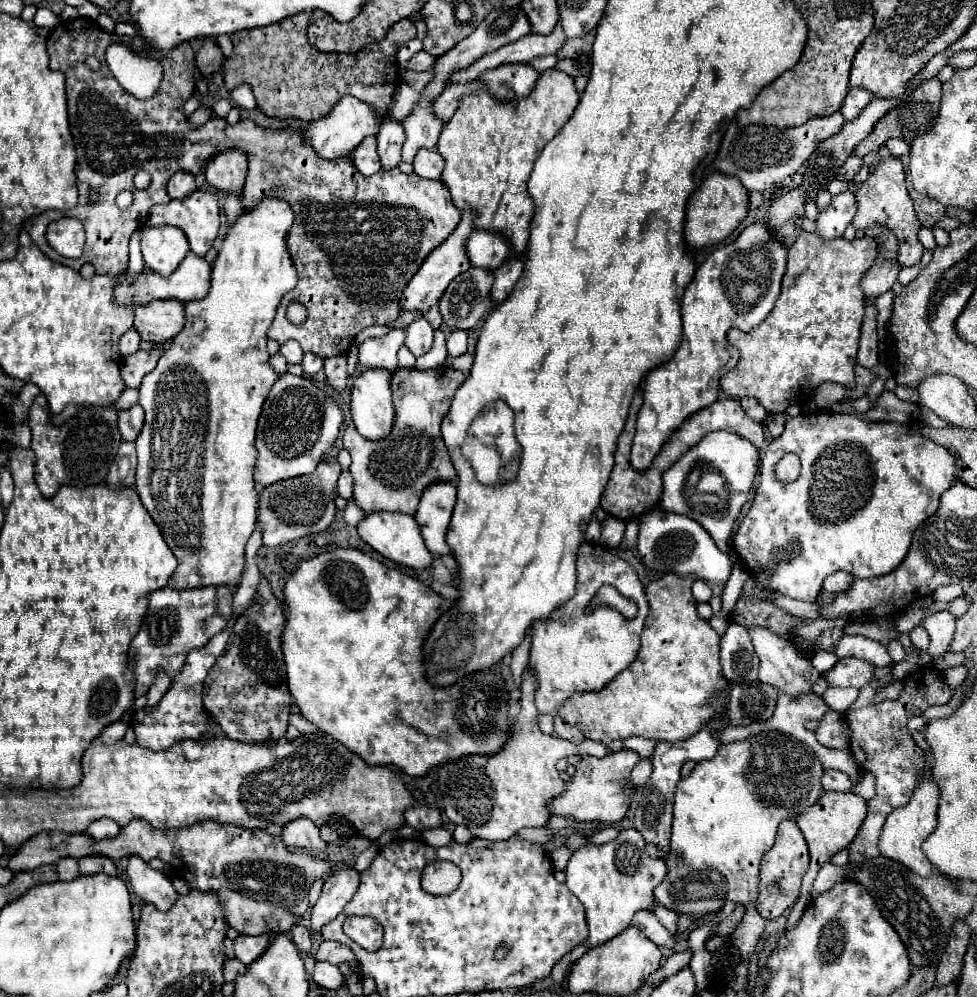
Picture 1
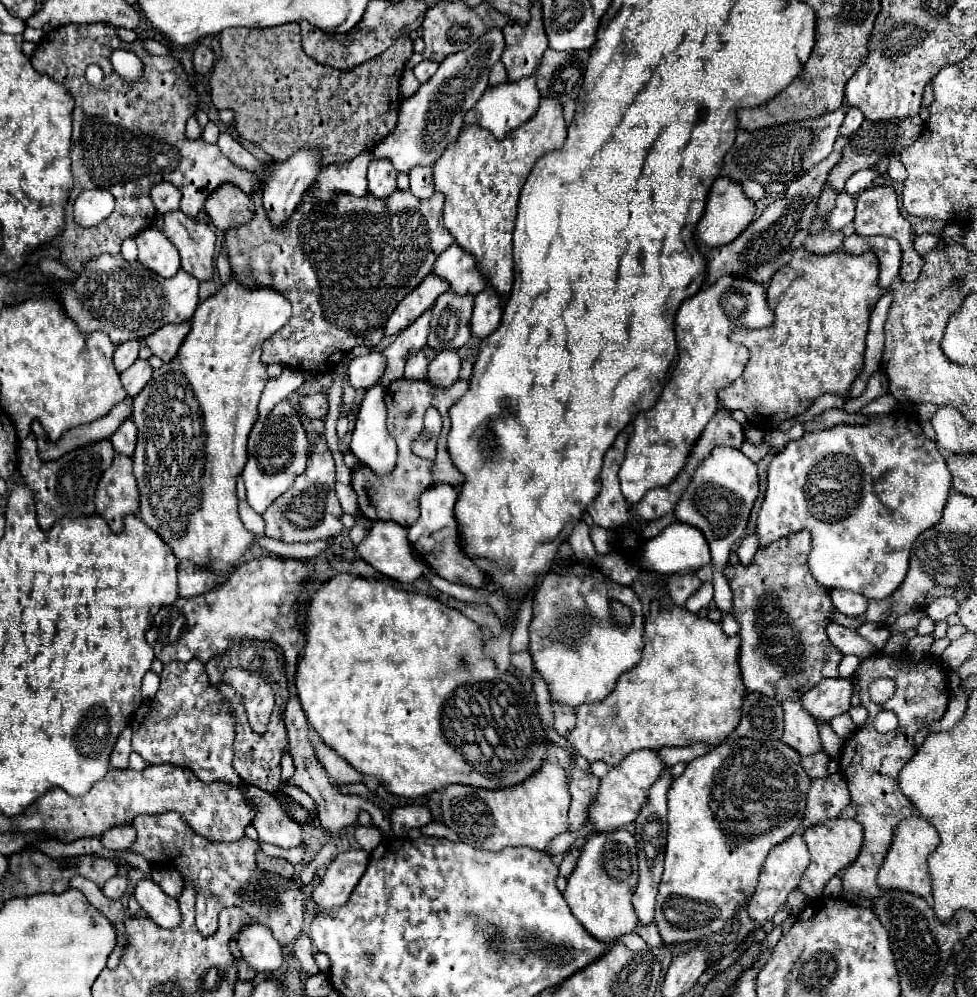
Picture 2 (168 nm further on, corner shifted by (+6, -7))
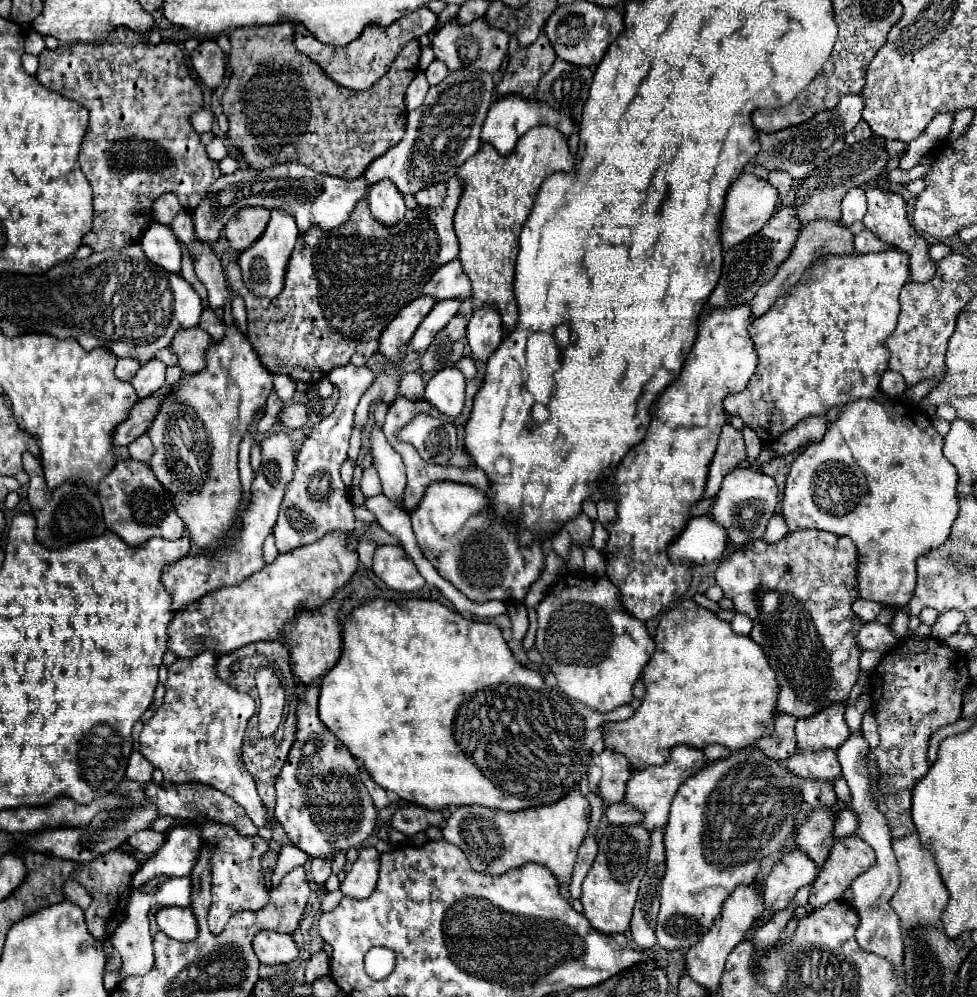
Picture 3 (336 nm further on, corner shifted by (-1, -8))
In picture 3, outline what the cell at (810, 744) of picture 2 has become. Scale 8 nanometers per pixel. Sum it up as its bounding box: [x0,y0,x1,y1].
[786,748,842,782]

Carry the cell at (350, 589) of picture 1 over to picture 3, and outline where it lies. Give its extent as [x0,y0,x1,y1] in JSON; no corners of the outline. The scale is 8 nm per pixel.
[318,598,590,810]

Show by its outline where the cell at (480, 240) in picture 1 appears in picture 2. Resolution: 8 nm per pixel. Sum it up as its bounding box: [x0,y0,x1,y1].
[433,245,487,295]

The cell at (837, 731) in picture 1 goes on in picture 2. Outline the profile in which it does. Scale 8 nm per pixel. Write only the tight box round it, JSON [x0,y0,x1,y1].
[801,751,829,779]

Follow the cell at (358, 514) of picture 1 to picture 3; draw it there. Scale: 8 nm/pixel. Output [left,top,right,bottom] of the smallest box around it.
[358,540,376,568]

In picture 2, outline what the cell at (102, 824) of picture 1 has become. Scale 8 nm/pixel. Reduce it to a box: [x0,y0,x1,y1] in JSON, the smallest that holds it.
[101,825,137,851]

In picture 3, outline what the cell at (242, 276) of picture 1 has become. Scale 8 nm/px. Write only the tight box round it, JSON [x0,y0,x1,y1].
[148,324,272,550]

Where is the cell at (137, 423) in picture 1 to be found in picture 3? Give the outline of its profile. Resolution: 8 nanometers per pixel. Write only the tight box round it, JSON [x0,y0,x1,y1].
[128,434,154,462]

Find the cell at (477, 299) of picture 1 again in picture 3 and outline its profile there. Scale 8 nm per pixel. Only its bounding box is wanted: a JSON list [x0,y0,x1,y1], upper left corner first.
[422,312,468,372]

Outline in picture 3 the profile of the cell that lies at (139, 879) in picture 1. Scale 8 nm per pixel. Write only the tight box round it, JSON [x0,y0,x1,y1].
[156,906,198,942]

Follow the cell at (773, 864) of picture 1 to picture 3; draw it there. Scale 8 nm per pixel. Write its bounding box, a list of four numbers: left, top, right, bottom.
[764,848,818,914]

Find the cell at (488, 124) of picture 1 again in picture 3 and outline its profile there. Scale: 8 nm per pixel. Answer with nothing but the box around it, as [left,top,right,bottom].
[454,126,574,330]

